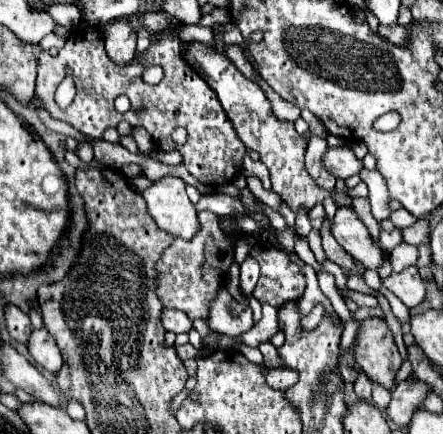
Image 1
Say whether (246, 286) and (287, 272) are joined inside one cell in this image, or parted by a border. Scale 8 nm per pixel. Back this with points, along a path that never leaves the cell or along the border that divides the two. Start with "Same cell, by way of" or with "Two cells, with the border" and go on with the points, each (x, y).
Two cells, with the border (251, 254), (259, 262), (259, 267), (261, 270), (259, 281), (252, 295)

